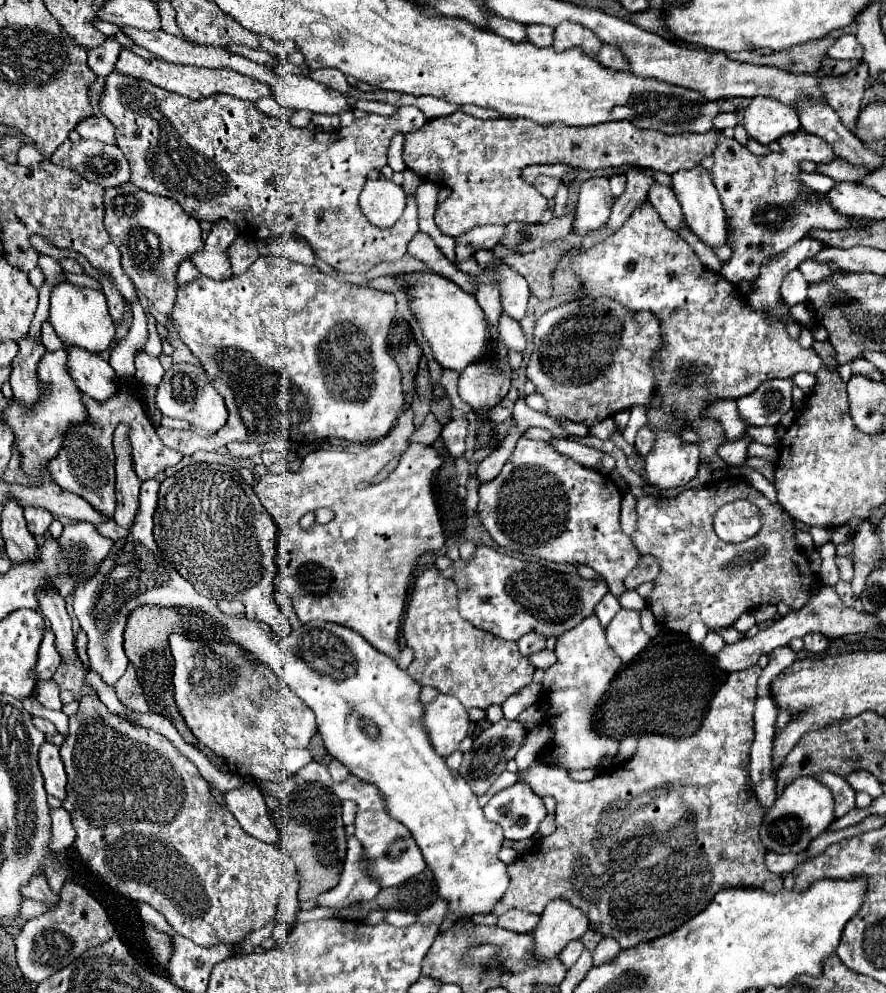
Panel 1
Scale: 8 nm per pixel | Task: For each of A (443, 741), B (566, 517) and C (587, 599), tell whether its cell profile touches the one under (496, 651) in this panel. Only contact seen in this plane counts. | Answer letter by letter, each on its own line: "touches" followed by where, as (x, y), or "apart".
A: touches (455, 698)
B: apart
C: touches (471, 622)

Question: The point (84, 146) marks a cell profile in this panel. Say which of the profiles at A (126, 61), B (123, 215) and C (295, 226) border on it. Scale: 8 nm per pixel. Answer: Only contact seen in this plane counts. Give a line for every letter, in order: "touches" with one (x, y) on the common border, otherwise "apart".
A: apart
B: touches (117, 186)
C: touches (126, 159)

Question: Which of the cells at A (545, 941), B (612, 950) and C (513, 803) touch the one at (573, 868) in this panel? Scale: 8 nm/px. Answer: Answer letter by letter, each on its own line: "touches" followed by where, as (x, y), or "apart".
A: touches (572, 905)
B: touches (615, 940)
C: touches (530, 787)

